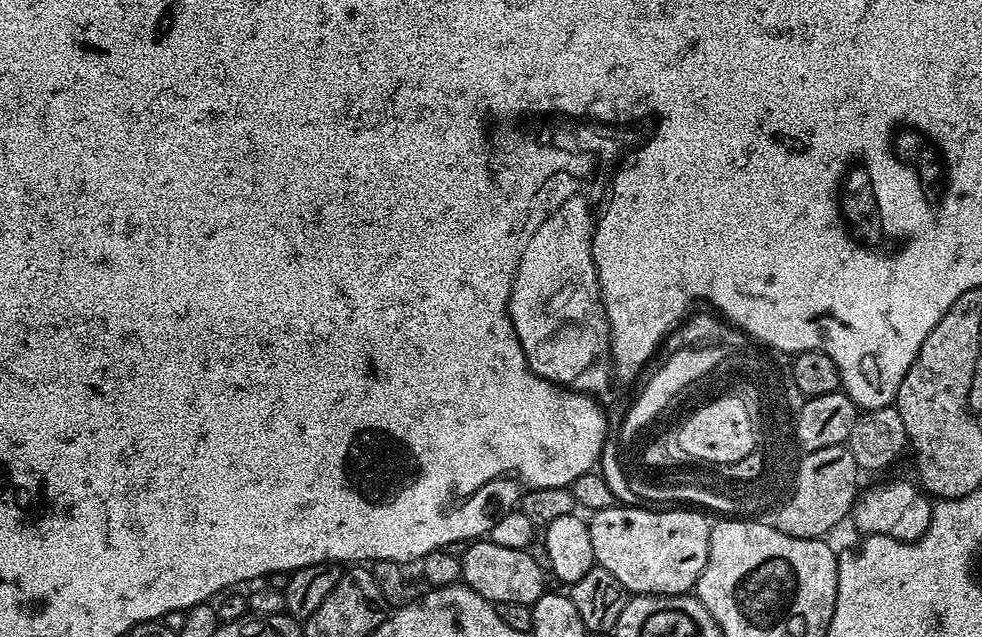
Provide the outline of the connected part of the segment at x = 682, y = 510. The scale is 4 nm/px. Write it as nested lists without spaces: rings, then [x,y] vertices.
[[[617,506],[591,513],[588,520],[590,542],[594,546],[596,564],[610,570],[618,582],[627,588],[629,593],[641,596],[679,596],[688,594],[700,581],[702,570],[708,561],[710,550],[710,520],[700,510],[689,510],[684,506],[672,506],[669,512],[651,512],[651,507],[634,508],[635,506]]]

